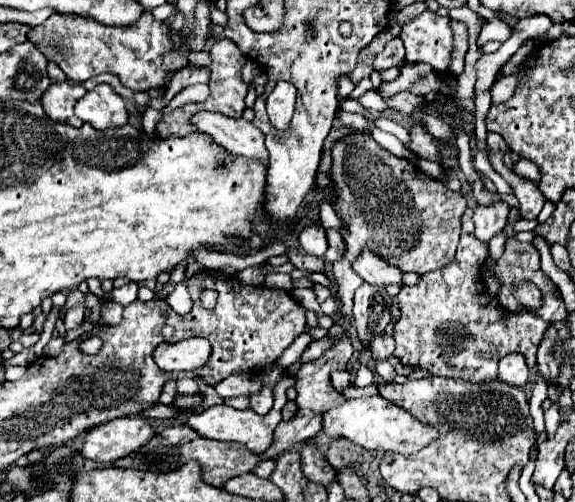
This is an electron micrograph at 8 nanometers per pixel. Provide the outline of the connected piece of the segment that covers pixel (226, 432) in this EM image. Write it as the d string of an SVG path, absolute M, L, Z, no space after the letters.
M284 374L282 380L284 380L284 382L278 384L278 386L276 386L276 392L274 392L274 406L272 406L272 410L270 410L266 416L260 416L260 414L256 414L256 412L252 412L252 410L236 410L236 408L230 408L230 406L222 404L222 406L206 408L206 410L200 412L200 414L190 414L190 416L186 418L186 424L188 424L192 430L196 430L200 436L204 436L204 438L222 440L222 442L238 442L238 444L246 446L248 450L252 450L252 452L256 452L256 454L258 454L258 452L264 452L264 448L268 448L268 446L272 444L272 432L274 432L274 428L278 426L278 422L282 420L280 410L282 410L282 406L288 402L288 398L286 398L286 388L290 388L290 386L294 384L294 376Z

